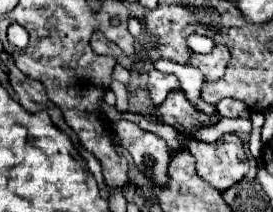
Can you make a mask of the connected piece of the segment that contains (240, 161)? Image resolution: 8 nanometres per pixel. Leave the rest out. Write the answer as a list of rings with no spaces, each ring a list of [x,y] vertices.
[[[225,134],[211,144],[185,140],[185,146],[197,160],[195,168],[199,176],[219,192],[225,192],[233,184],[241,182],[249,172],[249,160],[237,134]]]

